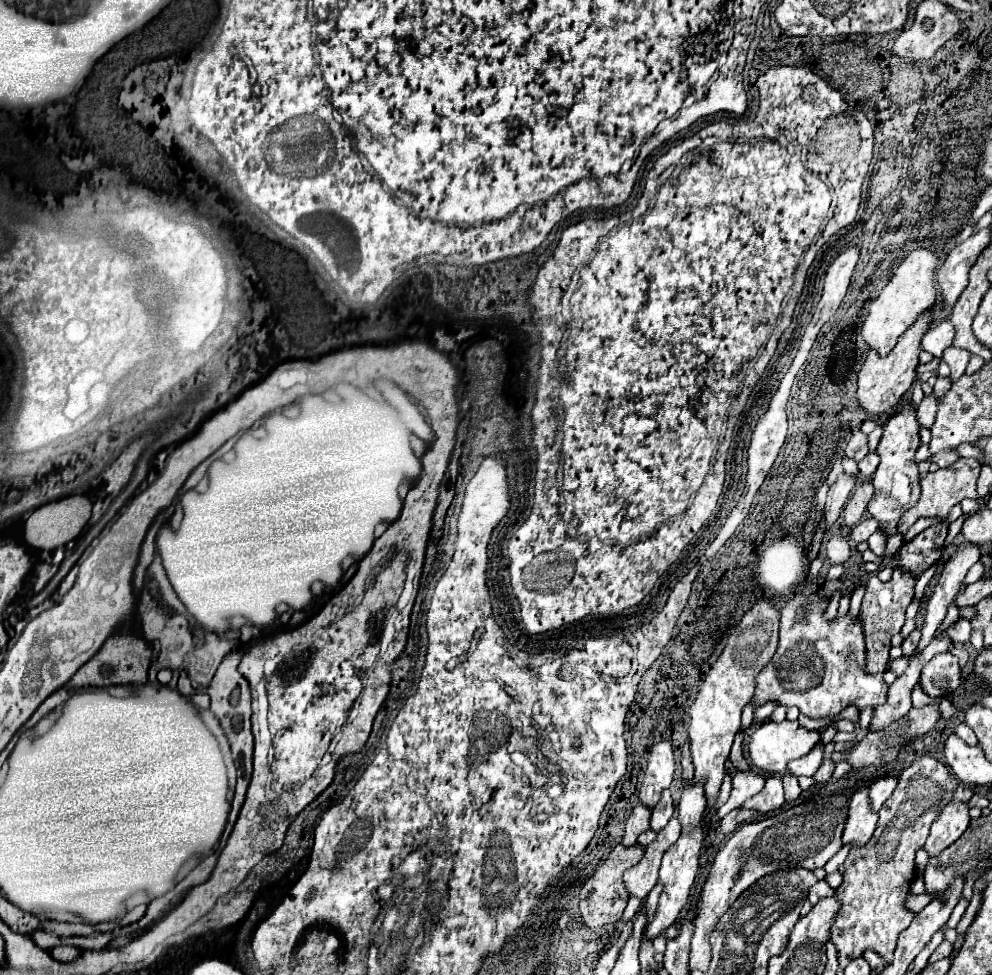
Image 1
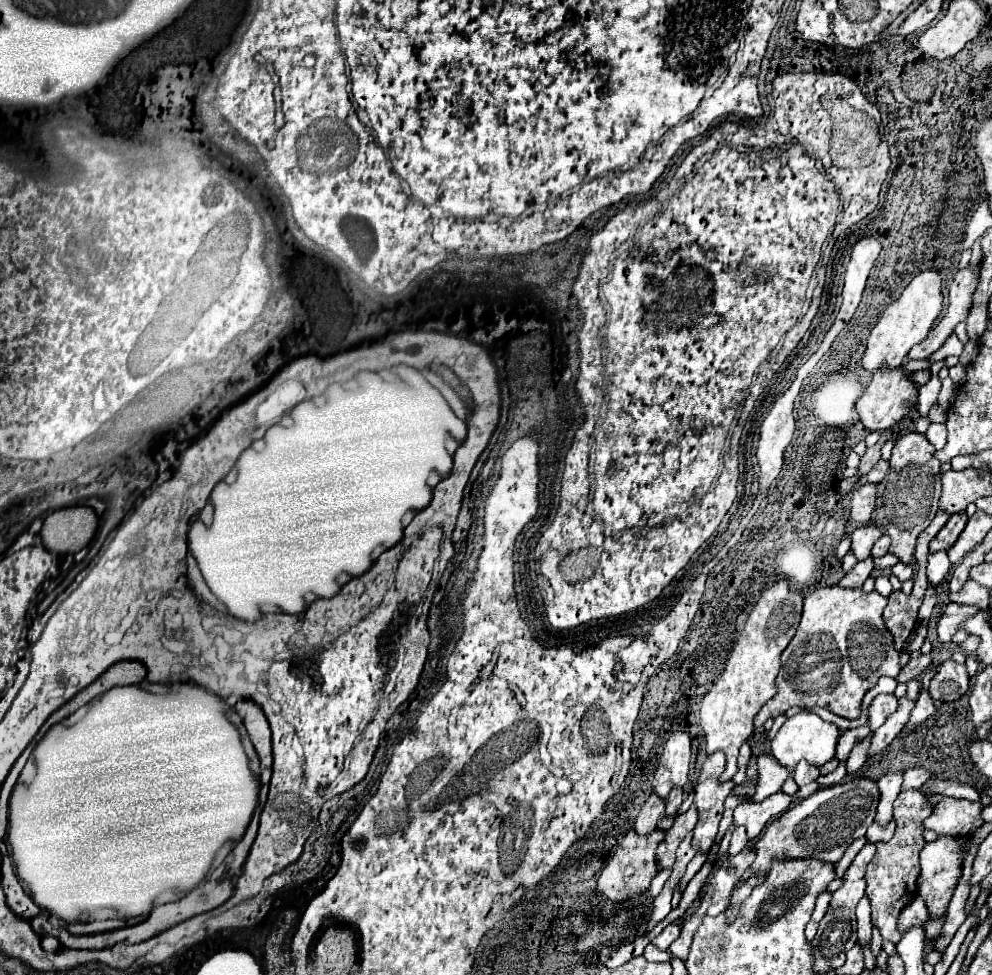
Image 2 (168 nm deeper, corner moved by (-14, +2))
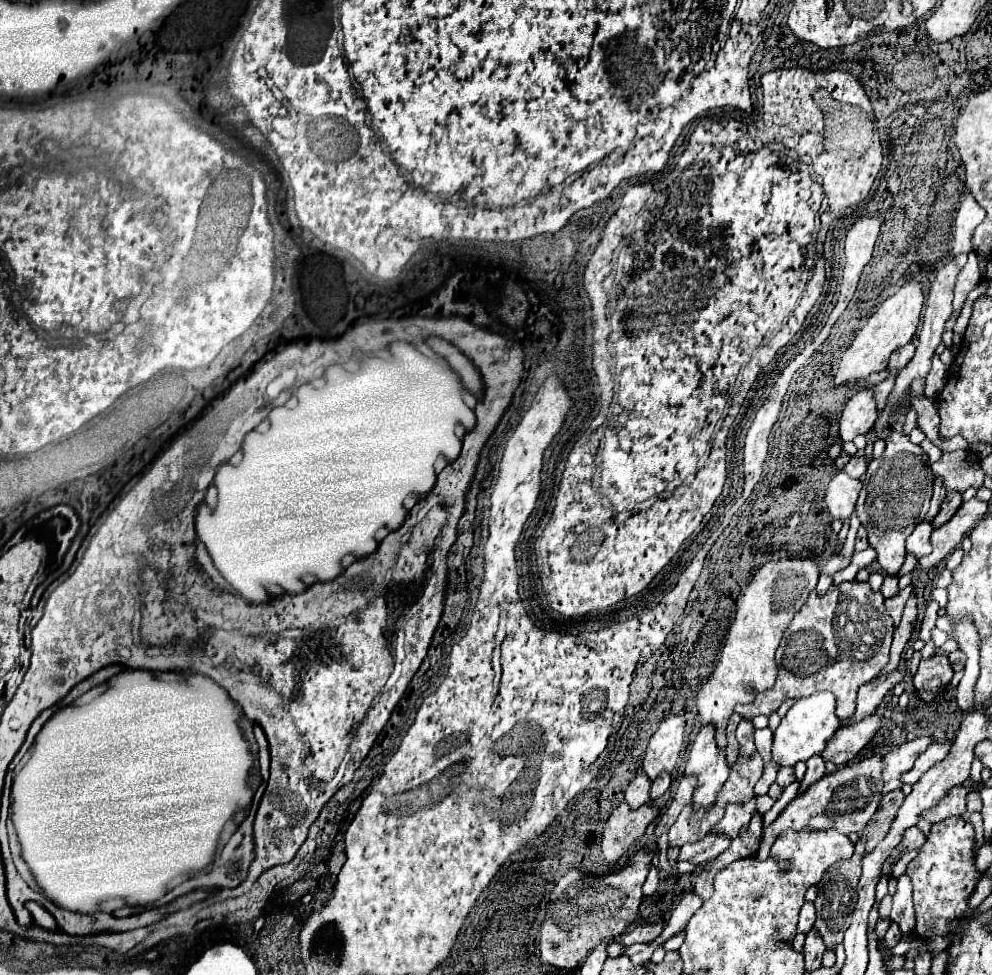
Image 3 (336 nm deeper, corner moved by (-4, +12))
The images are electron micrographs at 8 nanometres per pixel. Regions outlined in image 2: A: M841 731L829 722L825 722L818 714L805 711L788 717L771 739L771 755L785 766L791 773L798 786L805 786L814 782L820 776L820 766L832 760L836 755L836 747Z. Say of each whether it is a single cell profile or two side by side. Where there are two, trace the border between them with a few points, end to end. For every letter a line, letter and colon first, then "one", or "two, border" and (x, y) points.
A: two, border (818, 767), (806, 760), (802, 760), (792, 771)

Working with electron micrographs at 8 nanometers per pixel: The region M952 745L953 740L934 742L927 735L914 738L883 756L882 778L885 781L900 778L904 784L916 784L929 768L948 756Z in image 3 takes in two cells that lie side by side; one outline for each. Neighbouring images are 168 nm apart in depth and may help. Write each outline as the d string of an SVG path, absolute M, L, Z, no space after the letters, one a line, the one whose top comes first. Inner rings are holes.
M926 735L914 738L914 740L910 740L910 742L893 748L889 754L883 756L885 766L883 768L882 778L885 781L901 779L905 772L910 772L917 758L921 756L933 742L934 738Z
M953 740L933 742L932 745L917 758L910 772L903 774L901 781L904 784L916 784L929 768L932 768L934 764L937 764L937 762L944 760L945 756L948 756L952 745Z

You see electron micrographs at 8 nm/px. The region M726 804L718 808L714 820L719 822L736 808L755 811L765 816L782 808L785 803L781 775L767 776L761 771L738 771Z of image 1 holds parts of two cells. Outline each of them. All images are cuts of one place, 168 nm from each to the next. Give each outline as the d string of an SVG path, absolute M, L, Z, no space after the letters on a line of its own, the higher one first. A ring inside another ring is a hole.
M757 770L736 772L733 777L733 788L729 795L730 798L728 798L726 804L723 804L722 807L717 809L714 820L716 822L723 820L732 810L739 808L746 800L756 796L764 788L766 779L767 774Z
M771 775L767 776L766 784L762 791L753 796L753 798L746 800L739 807L765 816L781 809L784 803L785 796L781 775Z

